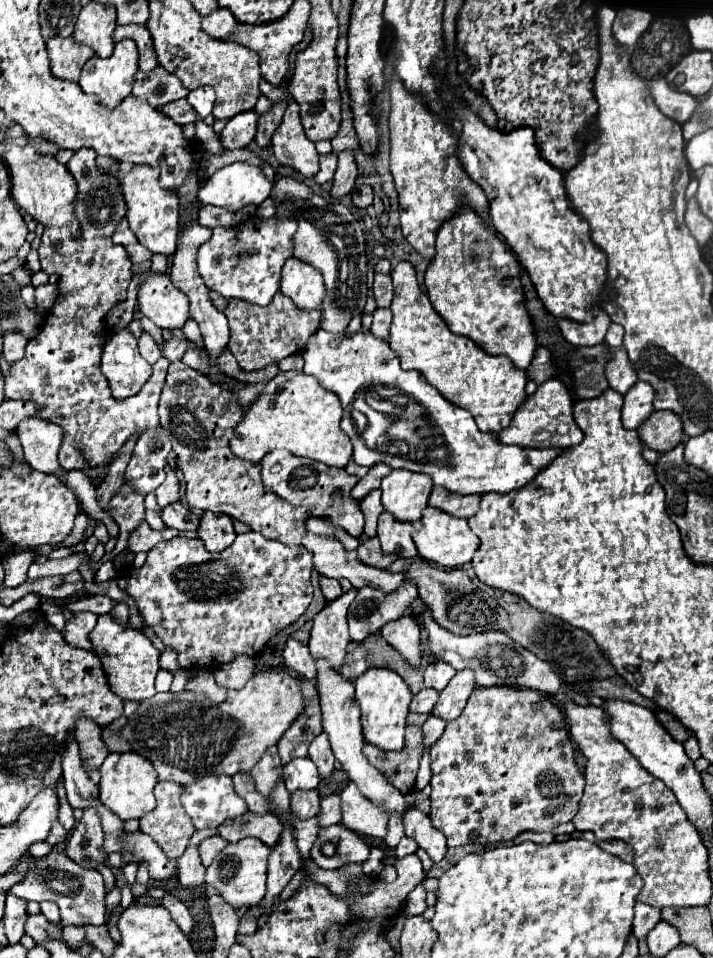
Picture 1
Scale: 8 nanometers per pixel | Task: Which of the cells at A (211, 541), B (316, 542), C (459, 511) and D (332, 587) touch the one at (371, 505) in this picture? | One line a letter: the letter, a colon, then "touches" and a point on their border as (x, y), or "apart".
A: apart
B: apart
C: apart
D: apart

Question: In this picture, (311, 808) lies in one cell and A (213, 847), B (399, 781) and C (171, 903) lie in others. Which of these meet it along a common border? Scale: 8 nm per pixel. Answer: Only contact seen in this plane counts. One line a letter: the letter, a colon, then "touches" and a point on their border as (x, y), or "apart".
A: apart
B: apart
C: apart

